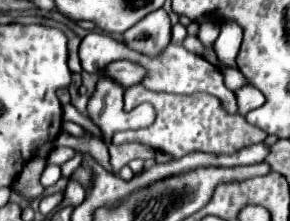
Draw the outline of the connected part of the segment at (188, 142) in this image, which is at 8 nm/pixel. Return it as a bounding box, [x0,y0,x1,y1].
[114,85,267,159]

